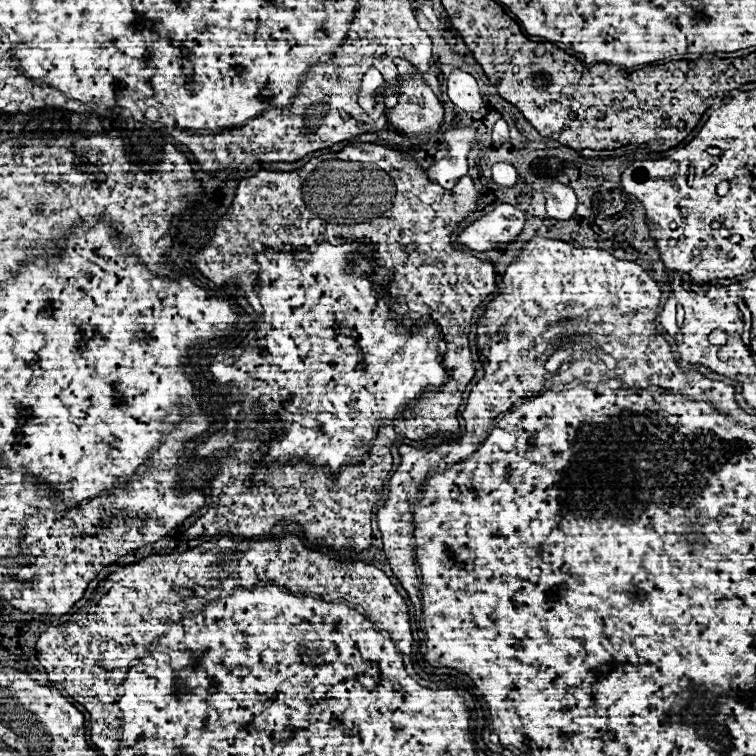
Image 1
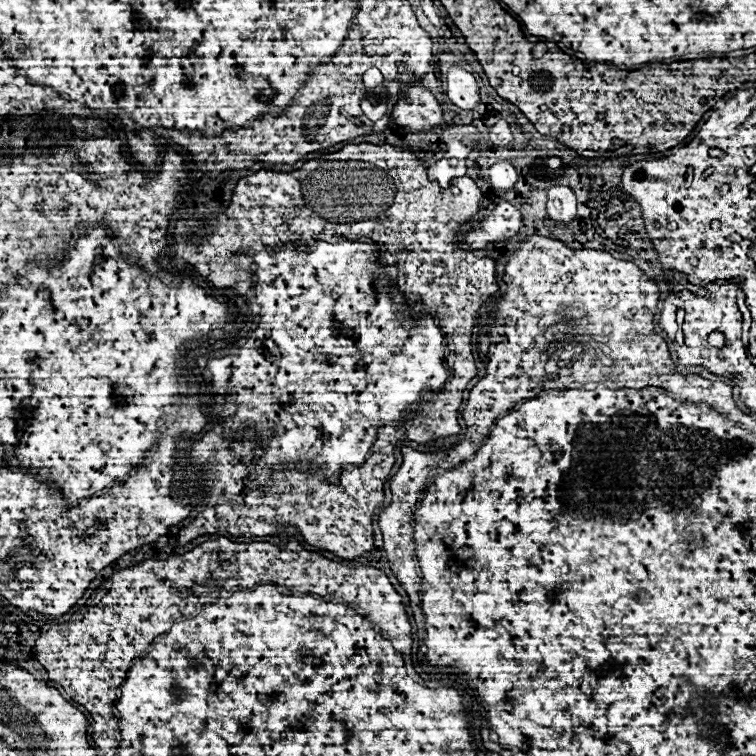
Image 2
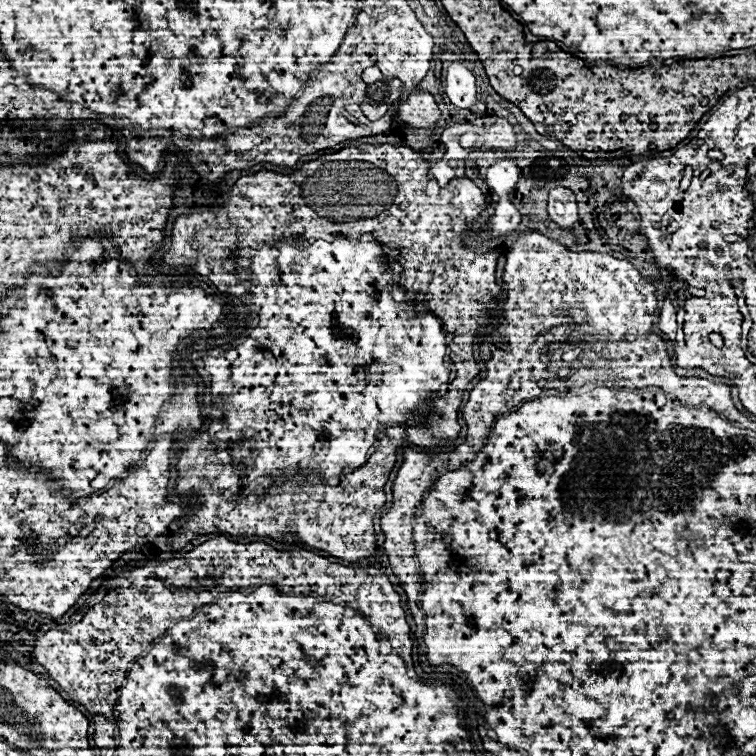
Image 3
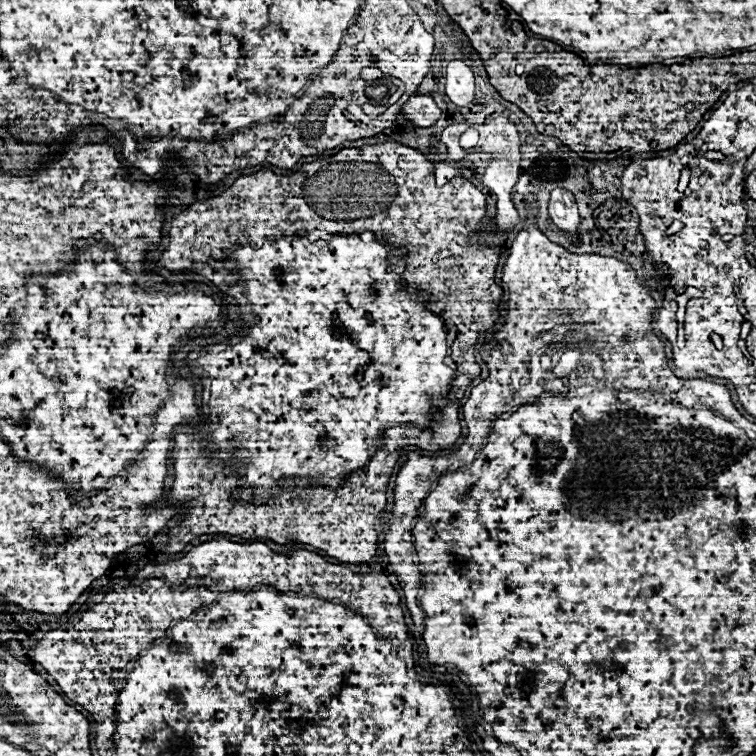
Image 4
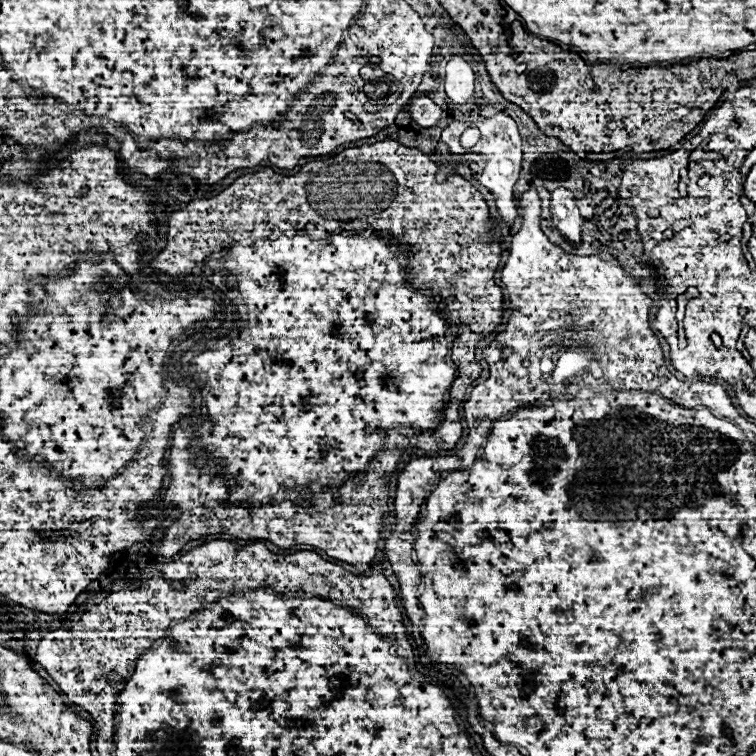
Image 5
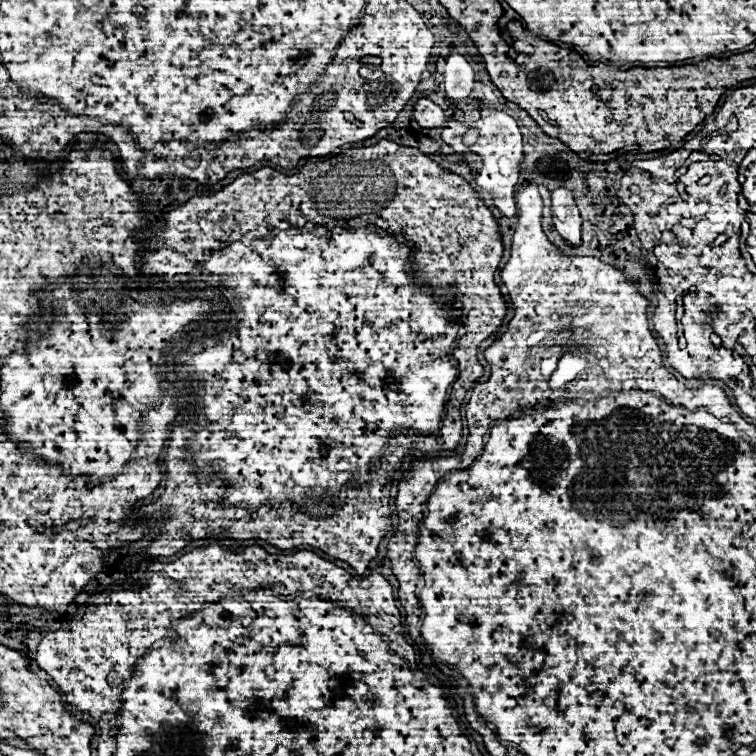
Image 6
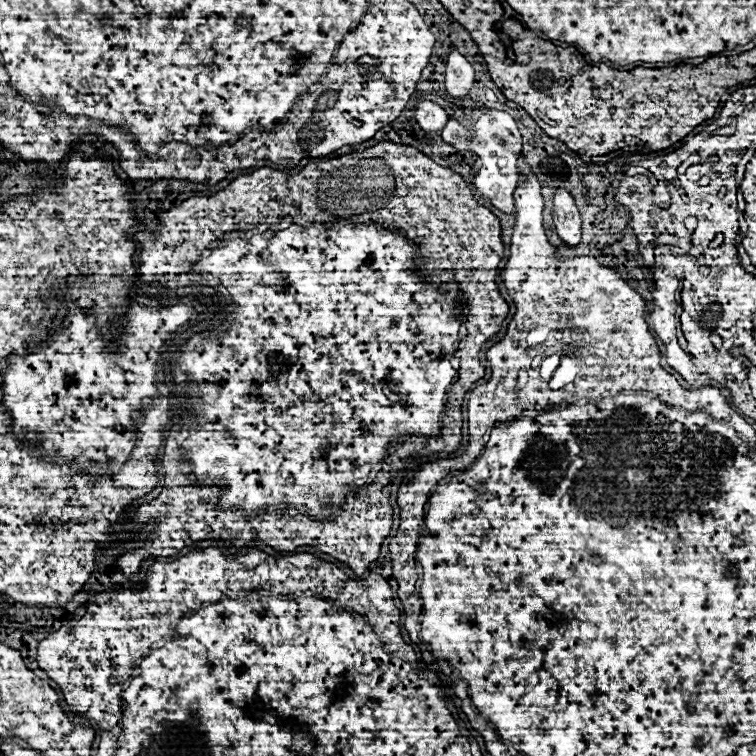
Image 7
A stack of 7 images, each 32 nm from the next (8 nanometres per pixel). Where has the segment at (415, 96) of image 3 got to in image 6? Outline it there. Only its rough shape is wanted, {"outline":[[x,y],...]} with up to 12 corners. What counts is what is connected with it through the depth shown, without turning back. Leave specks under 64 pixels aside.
{"outline":[[418,98],[412,116],[422,128],[440,128],[444,110]]}

